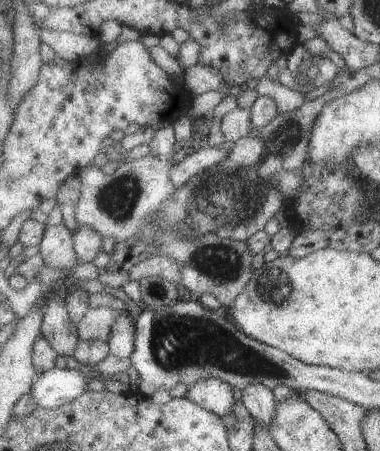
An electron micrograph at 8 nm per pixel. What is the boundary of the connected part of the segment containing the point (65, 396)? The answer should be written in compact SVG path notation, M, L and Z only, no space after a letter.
M54 367L43 372L30 392L37 407L56 408L78 398L88 389L89 378L76 369Z

